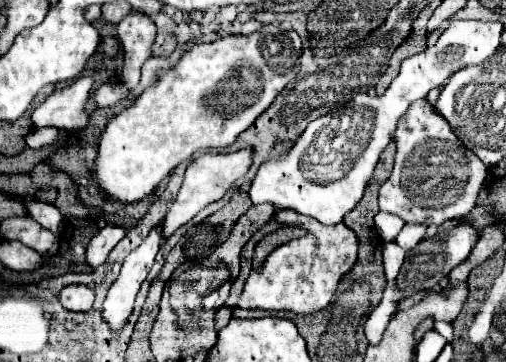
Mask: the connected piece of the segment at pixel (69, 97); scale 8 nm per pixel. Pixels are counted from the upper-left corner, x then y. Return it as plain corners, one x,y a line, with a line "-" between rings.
79,77
71,87
55,89
33,113
31,121
35,127
61,127
69,131
79,131
89,123
85,113
85,101
89,89
93,87
91,77

